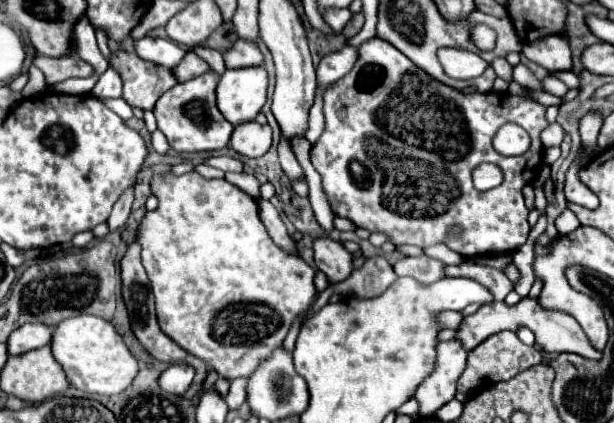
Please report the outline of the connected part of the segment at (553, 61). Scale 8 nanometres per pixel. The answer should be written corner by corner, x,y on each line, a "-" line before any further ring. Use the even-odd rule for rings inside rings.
565,35
561,37
543,37
533,43
525,43
521,53
541,65
547,71
570,71
572,69
572,60
565,60
571,57
569,49
569,39

